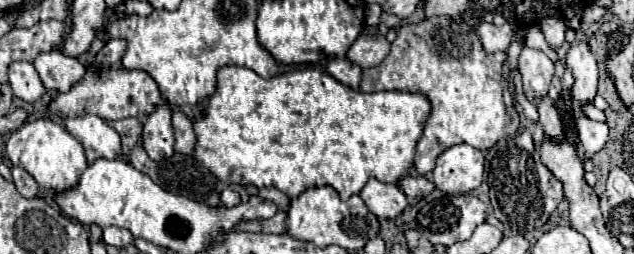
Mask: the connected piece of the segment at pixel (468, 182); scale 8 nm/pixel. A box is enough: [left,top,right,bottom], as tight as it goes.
[433,144,483,196]

